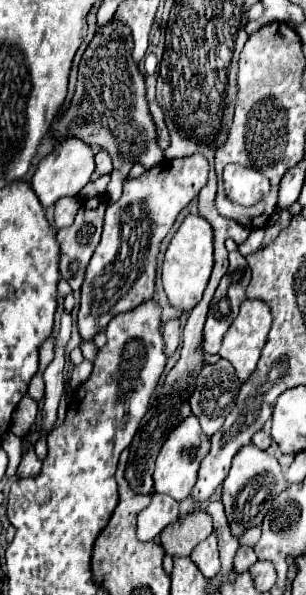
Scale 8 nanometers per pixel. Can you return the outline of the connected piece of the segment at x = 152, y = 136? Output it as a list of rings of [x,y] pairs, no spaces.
[[[110,19],[104,27],[98,27],[88,49],[82,55],[80,69],[78,69],[78,85],[76,85],[76,93],[72,97],[72,103],[70,103],[68,111],[62,117],[58,117],[52,125],[52,133],[60,141],[66,137],[80,137],[88,145],[100,145],[104,151],[110,153],[112,163],[114,163],[112,181],[108,185],[108,199],[110,201],[116,201],[122,195],[124,177],[128,175],[128,171],[136,163],[142,163],[146,169],[150,169],[150,167],[164,161],[164,151],[160,149],[160,145],[156,141],[156,125],[154,125],[154,119],[150,115],[148,101],[146,101],[144,75],[140,73],[138,65],[134,63],[130,51],[132,51],[130,27],[126,27],[124,23],[118,23],[116,19]]]

